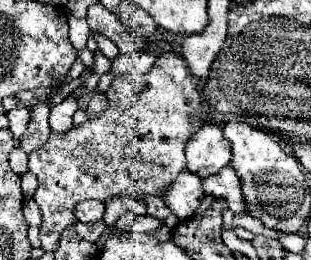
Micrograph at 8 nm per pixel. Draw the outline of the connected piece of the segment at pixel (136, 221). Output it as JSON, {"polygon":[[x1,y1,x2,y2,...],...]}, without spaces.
{"polygon":[[131,213,131,229,130,230,117,230,122,233,128,232,129,234,136,233,136,235,141,235,141,233,150,234,153,233,156,229,161,227,163,225,163,222,160,220,149,216,149,215,140,215,140,216,134,216,133,213]]}

